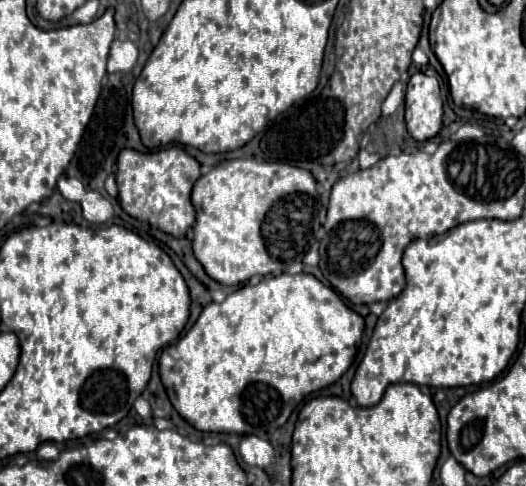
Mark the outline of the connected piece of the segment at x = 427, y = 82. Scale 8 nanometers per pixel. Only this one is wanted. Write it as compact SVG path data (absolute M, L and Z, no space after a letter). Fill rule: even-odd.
M416 72L406 90L406 126L408 134L418 140L434 138L442 128L442 96L436 78Z

